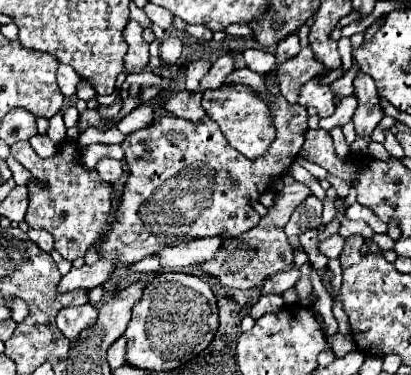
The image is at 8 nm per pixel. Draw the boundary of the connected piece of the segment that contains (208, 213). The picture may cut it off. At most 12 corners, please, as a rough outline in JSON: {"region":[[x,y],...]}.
{"region":[[265,75],[275,141],[239,155],[209,115],[127,135],[129,175],[99,261],[57,291],[101,287],[163,247],[259,223],[307,109]]}

